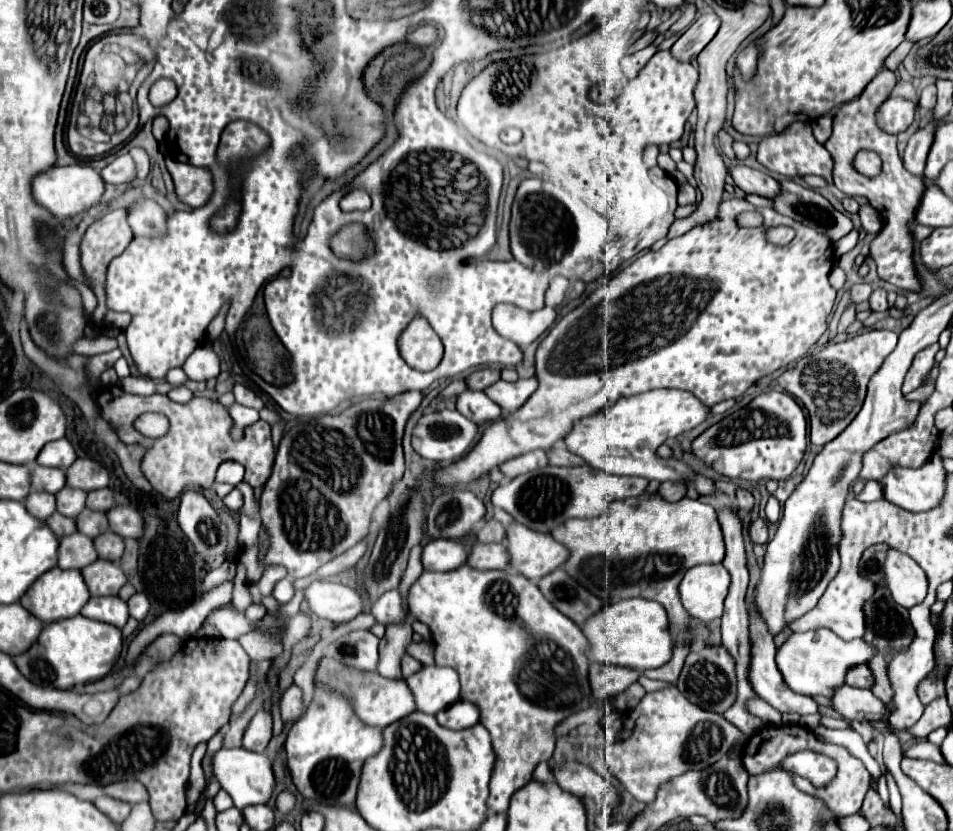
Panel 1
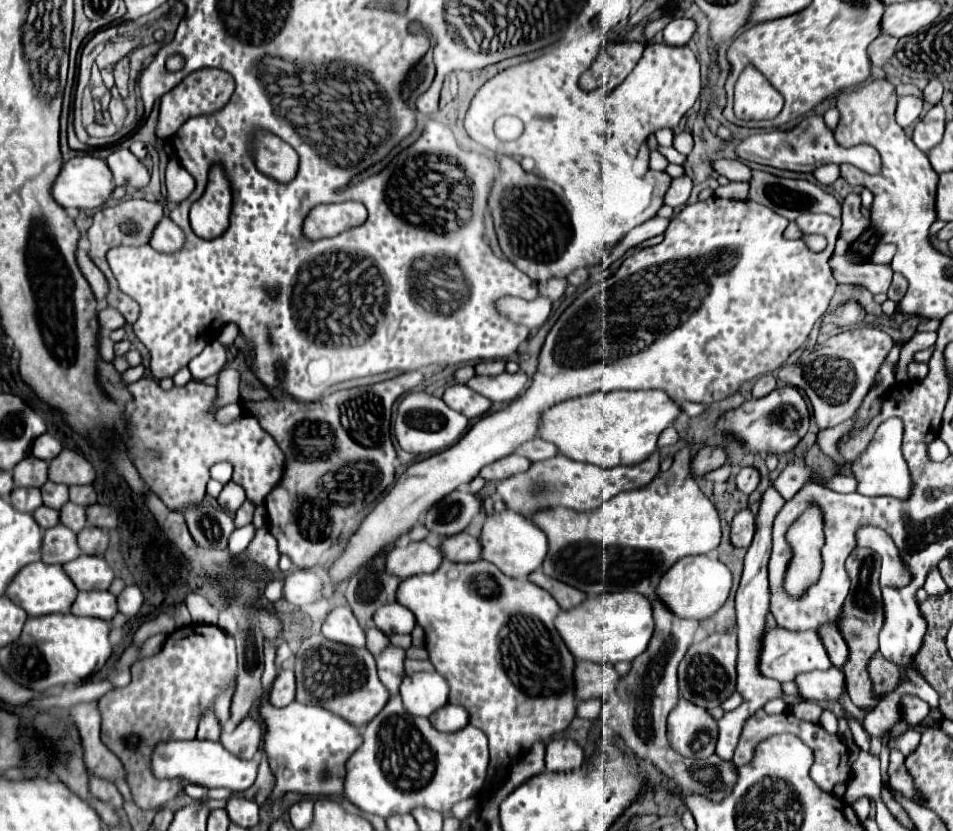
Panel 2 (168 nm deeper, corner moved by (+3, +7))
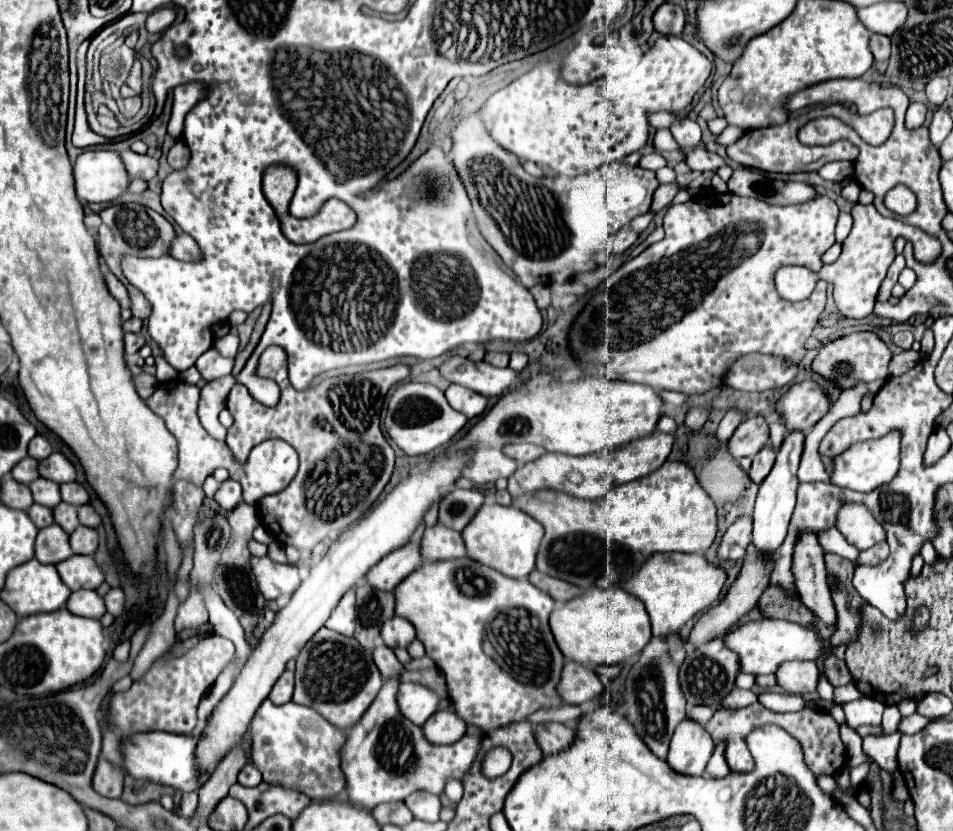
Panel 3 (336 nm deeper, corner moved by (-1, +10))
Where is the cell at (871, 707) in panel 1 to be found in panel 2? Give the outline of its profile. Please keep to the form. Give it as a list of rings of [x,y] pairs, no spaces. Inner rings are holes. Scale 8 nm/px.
[[[831,667],[829,671],[809,671],[809,675],[797,675],[795,685],[799,697],[805,697],[807,701],[821,699],[837,701],[841,689],[845,687],[845,679],[839,669]]]

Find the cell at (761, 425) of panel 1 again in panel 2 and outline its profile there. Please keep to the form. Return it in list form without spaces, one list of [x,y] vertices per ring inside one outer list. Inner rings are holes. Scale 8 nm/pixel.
[[[777,387],[763,399],[751,399],[743,403],[739,409],[729,411],[723,419],[719,419],[719,429],[729,429],[735,437],[739,437],[751,451],[759,455],[781,455],[797,447],[803,435],[809,429],[809,409],[797,387]]]

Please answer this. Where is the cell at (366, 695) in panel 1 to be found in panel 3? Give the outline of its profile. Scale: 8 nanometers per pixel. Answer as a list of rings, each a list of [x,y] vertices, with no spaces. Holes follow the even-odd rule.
[[[321,628],[297,656],[293,702],[311,706],[329,718],[329,722],[337,728],[349,730],[367,712],[381,686],[383,676],[377,670],[371,652],[367,652],[355,638],[347,638],[329,628]]]

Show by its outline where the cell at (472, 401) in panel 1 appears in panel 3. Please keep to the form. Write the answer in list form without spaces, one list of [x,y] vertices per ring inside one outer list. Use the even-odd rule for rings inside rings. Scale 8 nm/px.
[[[451,384],[445,390],[445,396],[447,396],[447,402],[457,412],[463,412],[469,418],[481,416],[485,412],[485,408],[487,408],[487,398],[483,394],[477,394],[477,392],[469,390],[465,386],[459,386],[459,384]]]

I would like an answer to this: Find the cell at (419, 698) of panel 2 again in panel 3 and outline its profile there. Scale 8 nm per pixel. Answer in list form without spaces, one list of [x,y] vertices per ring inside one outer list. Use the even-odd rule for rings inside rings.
[[[403,682],[397,694],[401,714],[421,726],[431,714],[437,712],[441,702],[441,696],[433,688],[419,682]]]

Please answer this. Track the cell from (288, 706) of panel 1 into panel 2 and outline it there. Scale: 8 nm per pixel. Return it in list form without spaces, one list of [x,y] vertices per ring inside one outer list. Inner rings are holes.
[[[281,671],[271,687],[269,701],[275,707],[287,707],[295,699],[295,675],[293,671]]]

